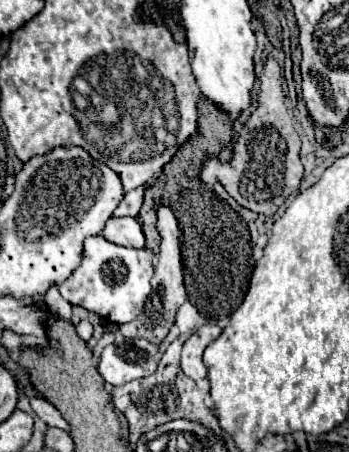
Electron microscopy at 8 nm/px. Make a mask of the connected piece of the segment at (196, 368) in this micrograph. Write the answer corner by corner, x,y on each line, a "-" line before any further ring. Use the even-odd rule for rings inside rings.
202,325
198,327
184,343
182,347
182,359
180,359
180,367
184,371
186,377
198,381
206,377
206,367
202,363
202,353
206,349
206,345
216,339
222,333
222,329
218,325

